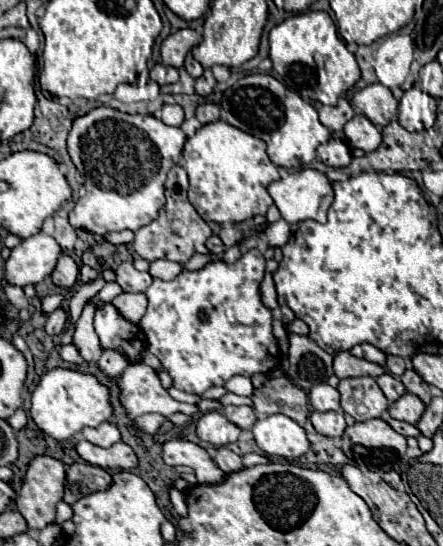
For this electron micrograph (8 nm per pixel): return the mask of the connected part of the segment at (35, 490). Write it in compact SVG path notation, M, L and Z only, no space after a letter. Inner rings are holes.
M36 456L30 464L28 464L28 472L24 476L22 482L22 490L16 498L16 506L20 510L20 514L26 518L28 526L32 530L42 530L48 524L54 522L56 518L56 504L62 500L64 496L64 480L66 480L66 466L64 462L52 458L52 456Z

